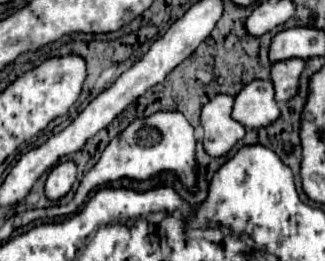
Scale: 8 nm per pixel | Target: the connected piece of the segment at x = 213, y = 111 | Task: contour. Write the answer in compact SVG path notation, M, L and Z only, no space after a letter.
M220 94L202 108L200 122L204 128L204 148L210 156L228 154L234 148L234 144L246 134L244 126L230 116L232 106L234 98Z

